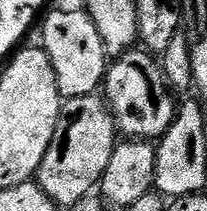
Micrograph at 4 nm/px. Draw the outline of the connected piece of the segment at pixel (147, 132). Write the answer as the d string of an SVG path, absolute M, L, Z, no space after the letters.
M138 47L117 54L109 62L104 100L110 106L110 114L114 117L119 134L126 139L157 142L168 131L176 112L176 97L166 83L161 64Z

